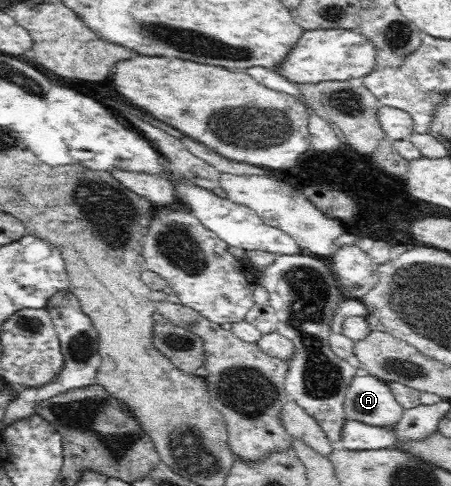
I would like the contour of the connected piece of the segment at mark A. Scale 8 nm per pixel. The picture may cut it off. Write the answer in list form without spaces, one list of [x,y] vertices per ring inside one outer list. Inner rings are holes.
[[[369,374],[351,380],[344,401],[346,419],[384,427],[396,423],[404,411],[386,382]]]

